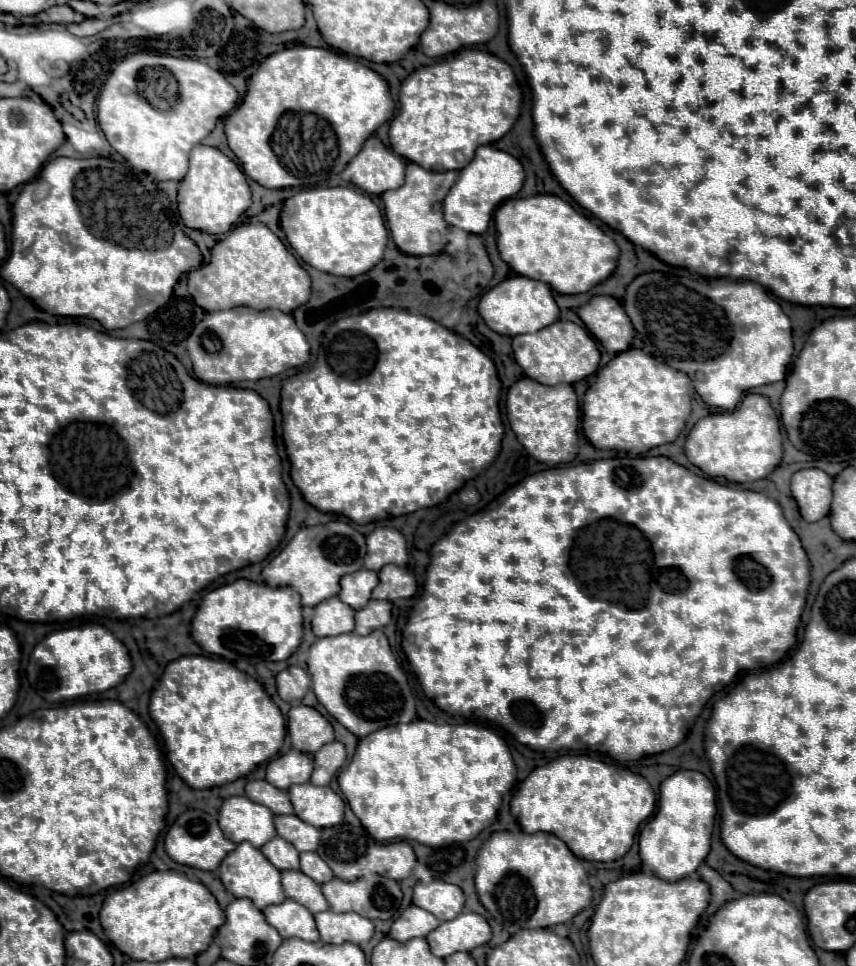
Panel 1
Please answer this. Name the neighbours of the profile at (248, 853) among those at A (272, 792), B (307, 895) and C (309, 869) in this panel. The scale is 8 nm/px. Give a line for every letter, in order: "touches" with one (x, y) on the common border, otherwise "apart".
A: apart
B: touches (282, 885)
C: apart

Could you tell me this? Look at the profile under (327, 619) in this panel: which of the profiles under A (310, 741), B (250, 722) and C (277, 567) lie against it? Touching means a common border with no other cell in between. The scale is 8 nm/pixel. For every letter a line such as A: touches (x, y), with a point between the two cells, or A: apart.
A: apart
B: apart
C: touches (324, 600)

